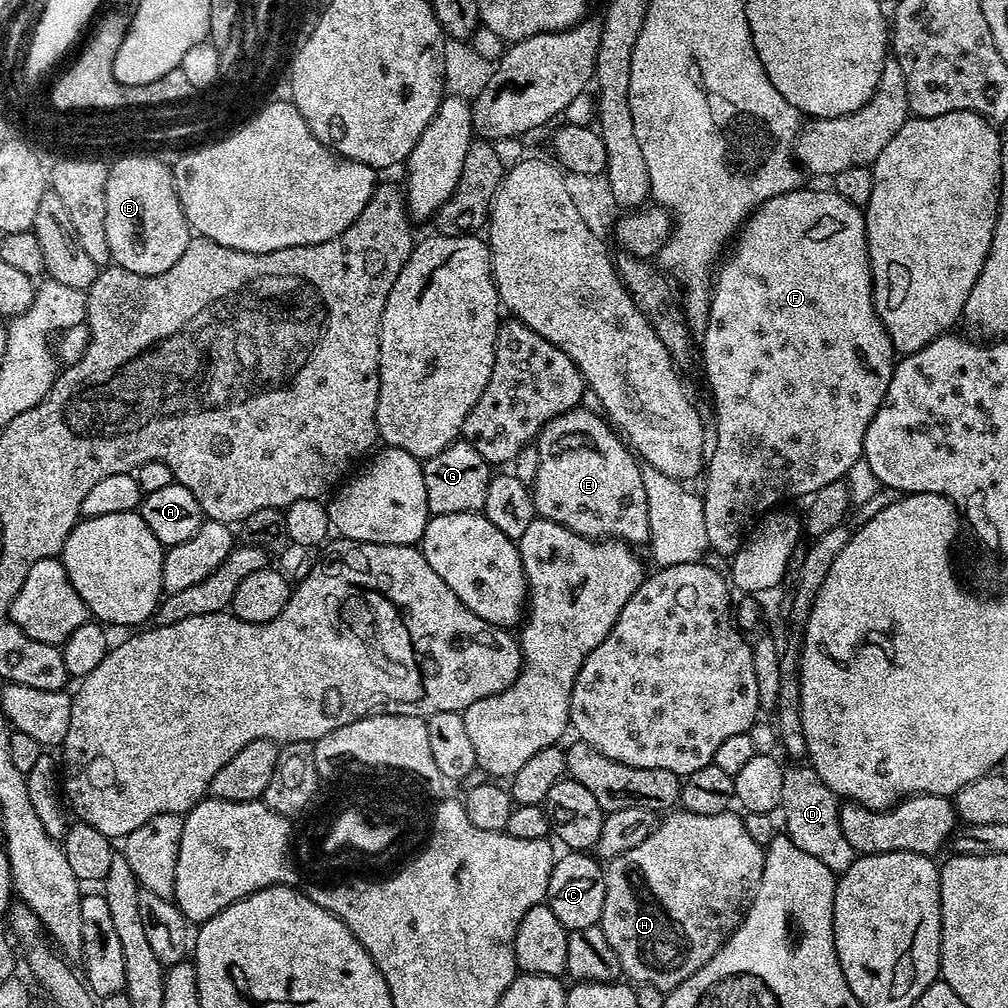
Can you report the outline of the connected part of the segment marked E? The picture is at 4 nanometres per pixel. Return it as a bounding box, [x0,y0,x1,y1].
[530,406,651,546]

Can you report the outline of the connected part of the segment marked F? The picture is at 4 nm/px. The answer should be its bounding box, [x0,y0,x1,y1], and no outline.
[702,190,894,558]

